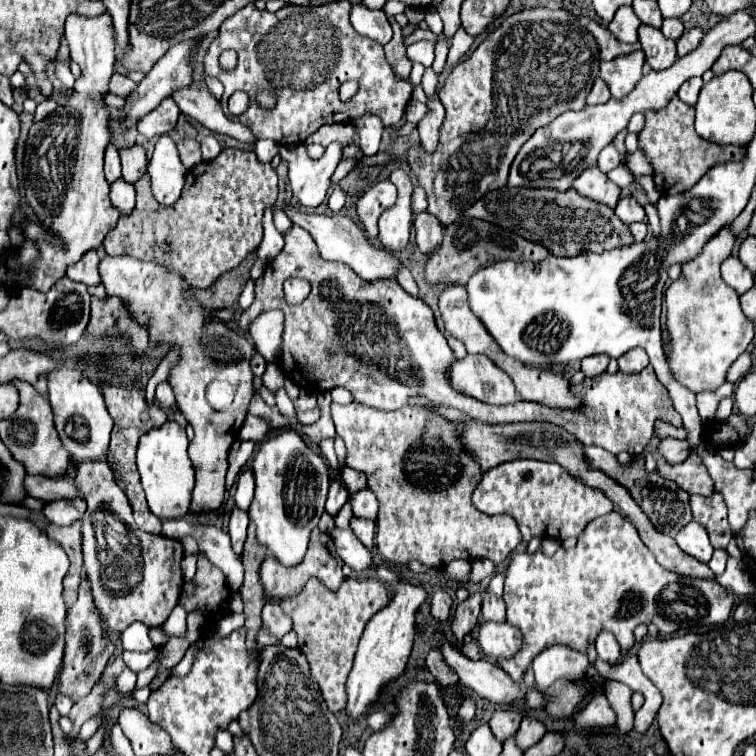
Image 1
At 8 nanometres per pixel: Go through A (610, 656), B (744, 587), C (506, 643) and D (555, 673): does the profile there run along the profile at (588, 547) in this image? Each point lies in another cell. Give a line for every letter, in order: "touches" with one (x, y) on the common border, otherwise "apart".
A: touches (614, 637)
B: touches (725, 587)
C: touches (521, 641)
D: touches (557, 643)

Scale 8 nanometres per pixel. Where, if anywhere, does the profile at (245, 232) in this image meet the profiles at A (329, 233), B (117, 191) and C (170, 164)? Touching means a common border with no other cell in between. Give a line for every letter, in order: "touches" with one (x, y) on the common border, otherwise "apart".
A: apart
B: touches (135, 201)
C: touches (154, 196)

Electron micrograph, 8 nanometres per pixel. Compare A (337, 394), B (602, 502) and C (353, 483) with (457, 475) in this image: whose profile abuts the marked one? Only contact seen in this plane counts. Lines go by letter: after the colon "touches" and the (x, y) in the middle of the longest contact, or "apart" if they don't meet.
A: touches (341, 403)
B: touches (495, 514)
C: touches (363, 472)

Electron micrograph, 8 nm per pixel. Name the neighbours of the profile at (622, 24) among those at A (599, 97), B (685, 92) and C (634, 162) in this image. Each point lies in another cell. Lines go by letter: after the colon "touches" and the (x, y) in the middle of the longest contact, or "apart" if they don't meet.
A: apart
B: apart
C: apart

